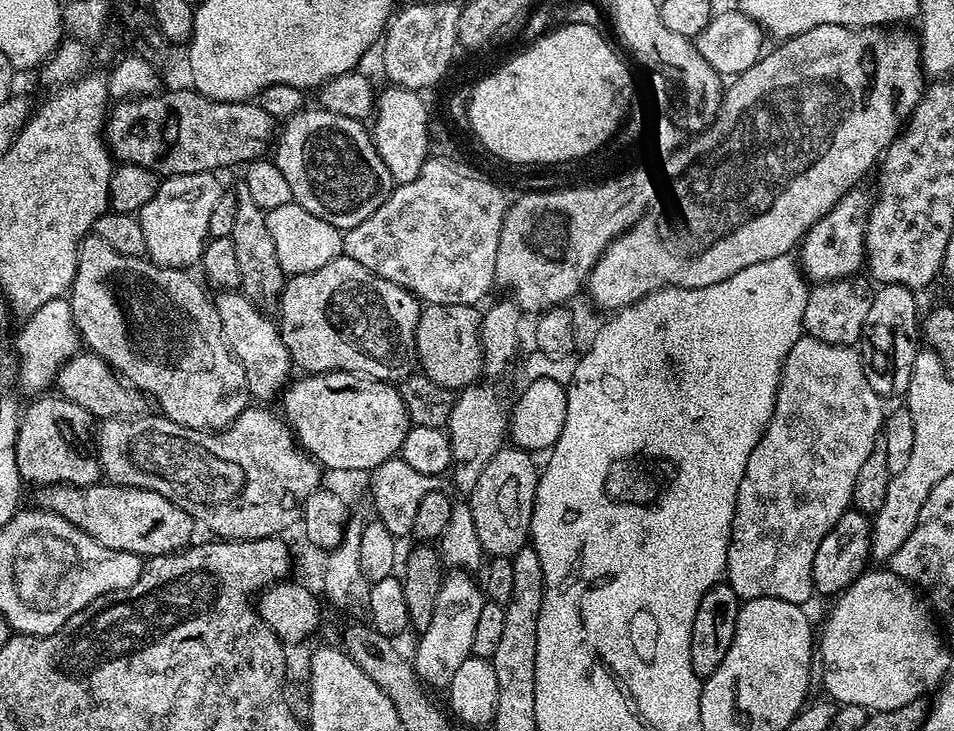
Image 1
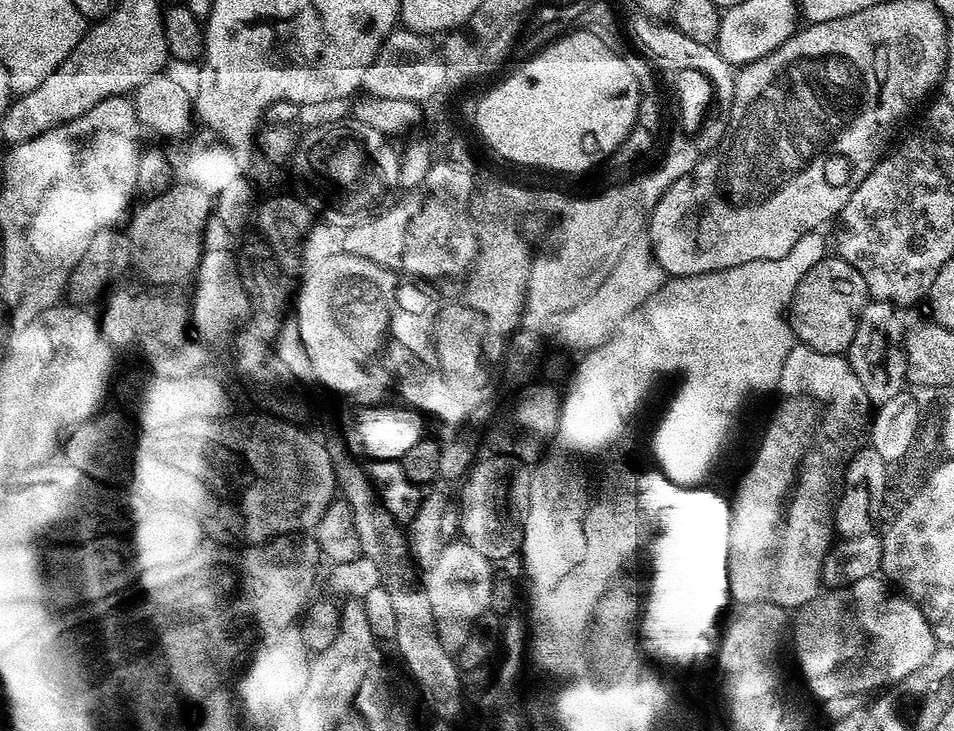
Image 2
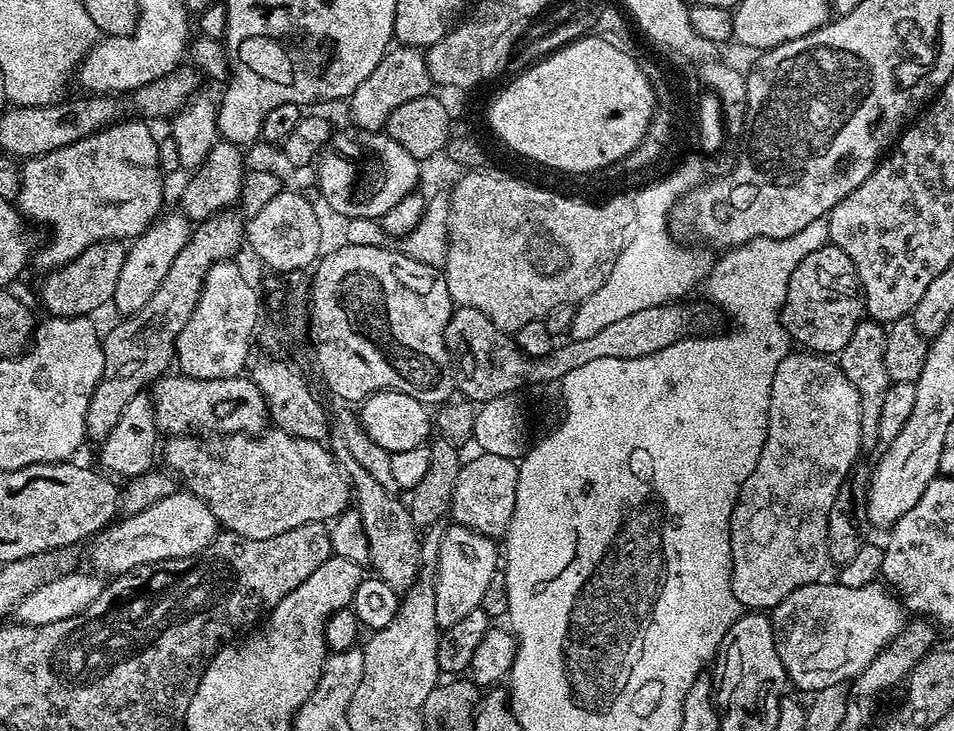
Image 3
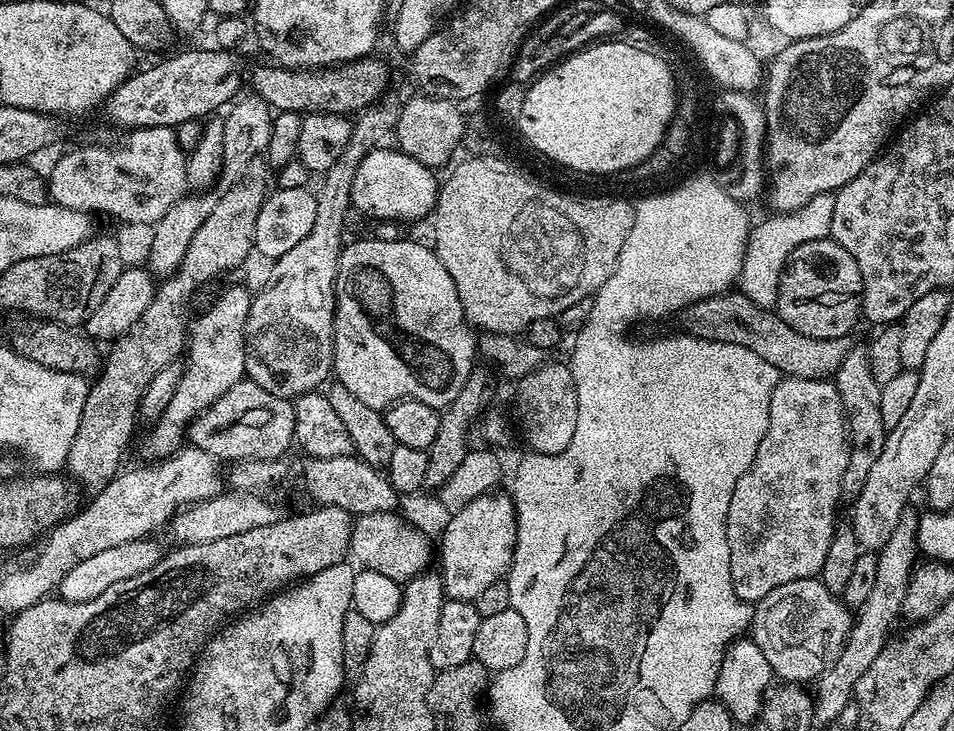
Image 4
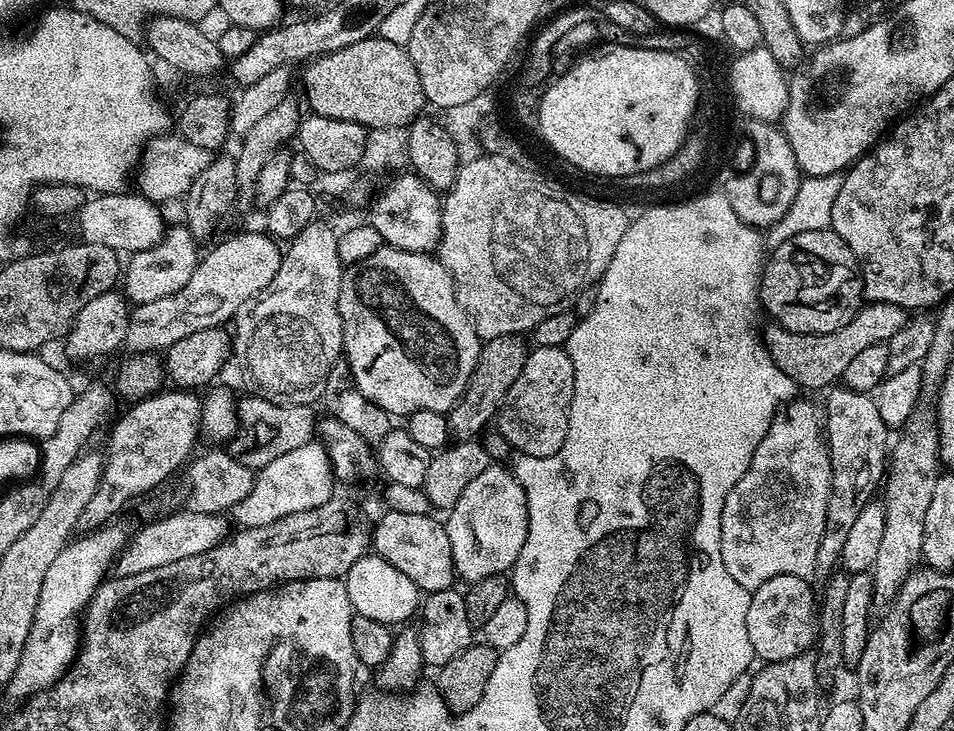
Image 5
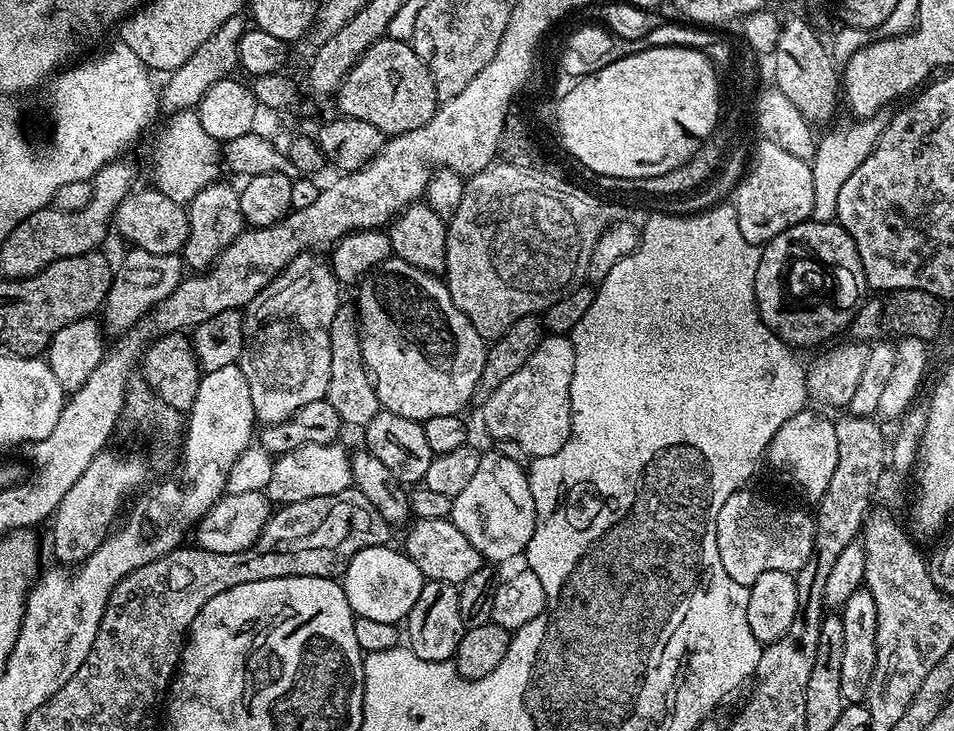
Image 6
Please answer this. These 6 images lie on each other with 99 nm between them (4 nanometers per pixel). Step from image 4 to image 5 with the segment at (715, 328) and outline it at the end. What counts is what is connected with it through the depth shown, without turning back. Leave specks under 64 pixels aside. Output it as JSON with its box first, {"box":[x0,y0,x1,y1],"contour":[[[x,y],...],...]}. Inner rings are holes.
{"box":[762,302,909,390],"contour":[[[868,302],[859,308],[846,322],[846,326],[838,326],[838,330],[830,330],[830,334],[794,334],[782,325],[772,322],[768,329],[763,329],[762,339],[770,358],[774,358],[774,366],[782,370],[782,374],[790,374],[790,378],[801,389],[824,388],[828,390],[843,377],[846,366],[862,350],[869,346],[878,346],[894,338],[898,330],[902,330],[909,322],[907,311],[890,302]]]}

